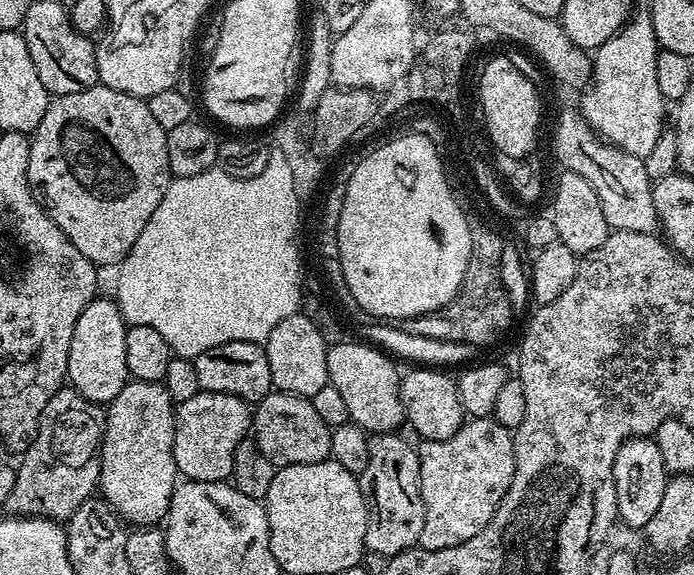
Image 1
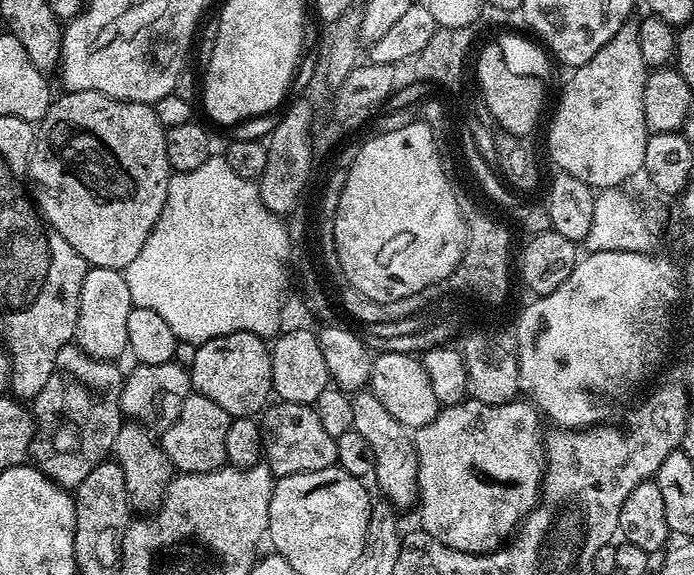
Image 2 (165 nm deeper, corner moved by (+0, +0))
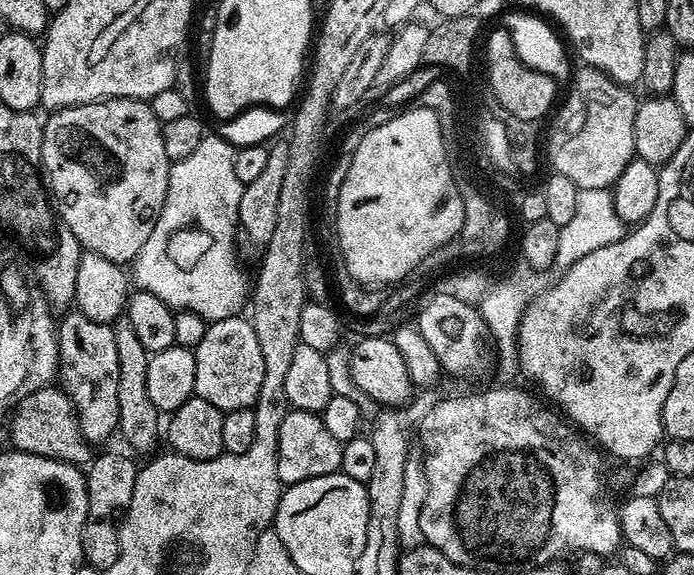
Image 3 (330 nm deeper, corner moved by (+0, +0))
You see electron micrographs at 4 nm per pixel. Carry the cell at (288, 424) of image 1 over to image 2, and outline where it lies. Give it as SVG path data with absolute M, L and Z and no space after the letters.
M289 400L269 403L258 420L262 438L263 463L268 465L273 477L306 474L314 470L337 467L336 437L322 427L315 407Z

